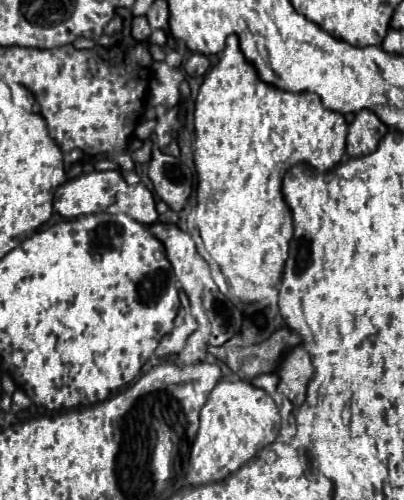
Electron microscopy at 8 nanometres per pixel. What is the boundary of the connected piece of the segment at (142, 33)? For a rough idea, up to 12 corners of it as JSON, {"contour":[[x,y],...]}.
{"contour":[[144,18],[132,20],[132,36],[146,40],[150,26]]}

